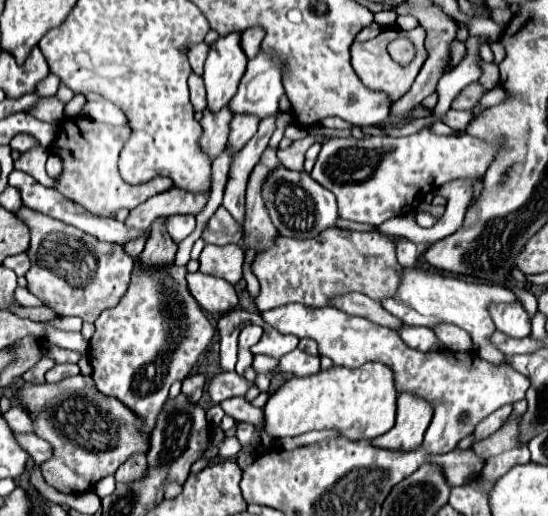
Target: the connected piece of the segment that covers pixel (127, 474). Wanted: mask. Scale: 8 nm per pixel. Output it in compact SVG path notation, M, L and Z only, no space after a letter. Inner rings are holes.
M136 454L116 470L114 478L116 478L116 482L136 482L136 480L142 480L146 476L146 468L148 468L146 456Z

